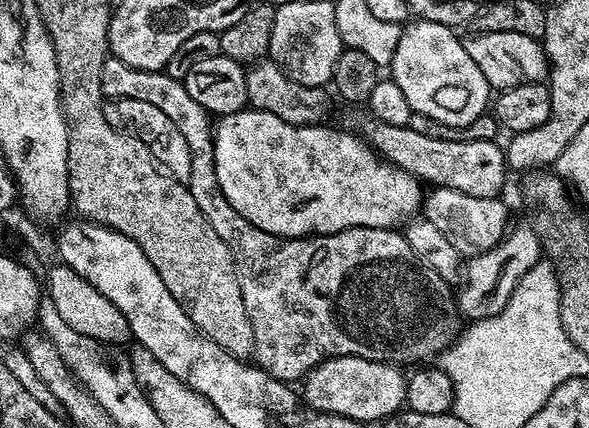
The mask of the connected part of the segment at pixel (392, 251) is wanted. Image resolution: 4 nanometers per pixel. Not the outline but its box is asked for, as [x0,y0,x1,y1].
[103,58,461,382]

